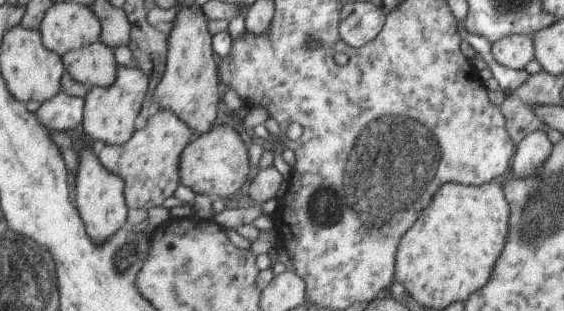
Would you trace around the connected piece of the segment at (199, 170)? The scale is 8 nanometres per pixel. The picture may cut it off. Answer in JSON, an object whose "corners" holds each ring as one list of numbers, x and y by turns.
{"corners":[[222,125,215,126,213,131,208,131,207,134,201,134,200,136,196,136,187,147,184,149,184,153,181,154,181,179,185,187,189,187,196,194,209,195,211,197,223,197,223,202,225,201,225,197,232,197,233,193,237,191,237,189,241,189,241,185,245,183,245,179,247,179,247,173,249,173,249,157,247,157,247,147,245,147,245,143,241,141,241,137,235,133,235,129,231,129,230,126]]}

